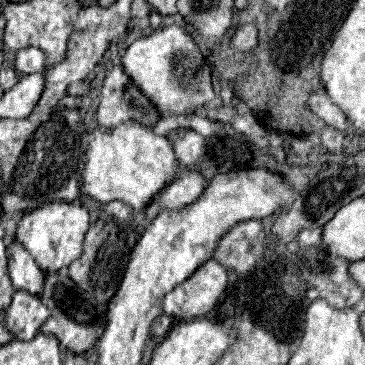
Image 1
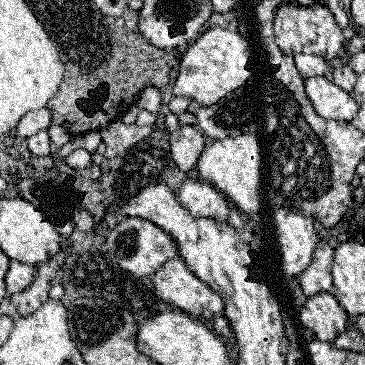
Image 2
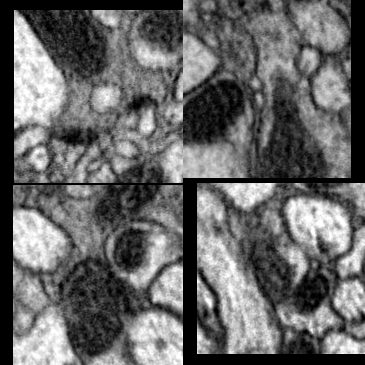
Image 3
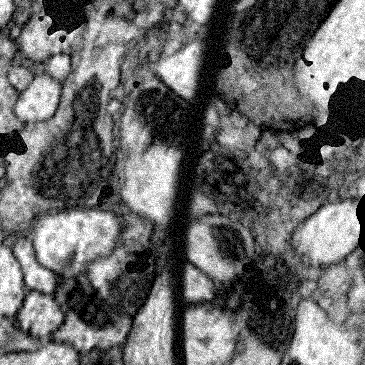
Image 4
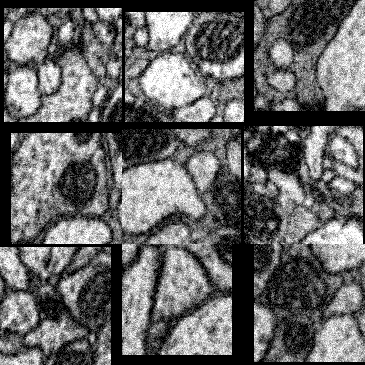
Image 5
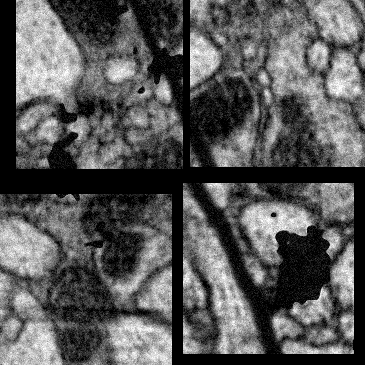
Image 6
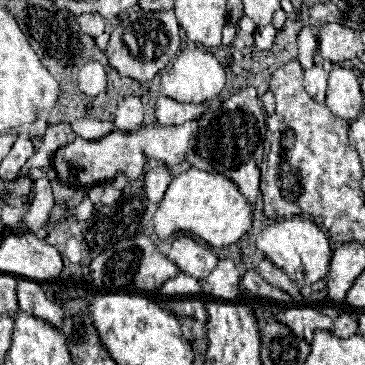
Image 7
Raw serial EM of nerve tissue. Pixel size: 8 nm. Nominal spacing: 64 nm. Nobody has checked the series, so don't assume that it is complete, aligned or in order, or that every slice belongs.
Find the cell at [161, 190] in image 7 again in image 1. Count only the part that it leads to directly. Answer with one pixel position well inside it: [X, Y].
[186, 144]

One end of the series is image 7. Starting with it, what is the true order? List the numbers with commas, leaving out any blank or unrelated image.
7, 5, 6, 3, 4, 2, 1

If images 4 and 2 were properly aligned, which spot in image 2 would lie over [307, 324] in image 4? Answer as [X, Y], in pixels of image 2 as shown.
[53, 325]

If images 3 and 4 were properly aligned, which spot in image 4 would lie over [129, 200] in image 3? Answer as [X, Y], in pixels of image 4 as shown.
[224, 194]

